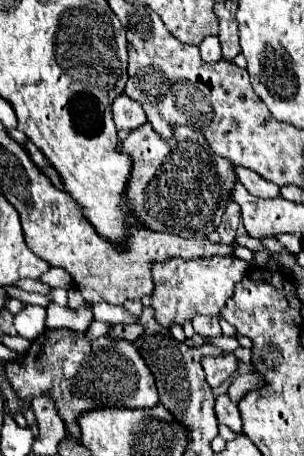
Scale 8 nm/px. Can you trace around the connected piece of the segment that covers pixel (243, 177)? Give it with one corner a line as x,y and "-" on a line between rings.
235,168
239,182
249,190
249,194
257,196
257,198
277,198
279,196
279,186
267,182
265,178
257,176
253,170
245,170
245,168

